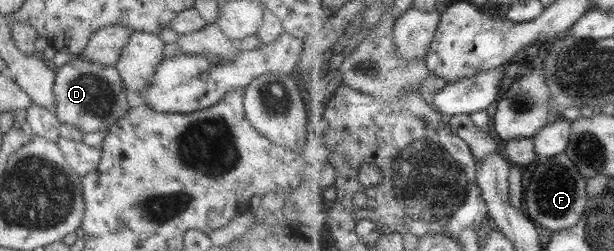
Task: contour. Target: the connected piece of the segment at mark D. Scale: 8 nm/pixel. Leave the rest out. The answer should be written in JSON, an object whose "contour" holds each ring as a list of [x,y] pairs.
{"contour":[[[80,55],[73,56],[67,64],[55,68],[52,92],[56,120],[69,127],[75,126],[80,133],[104,134],[131,107],[117,69],[84,60]]]}

